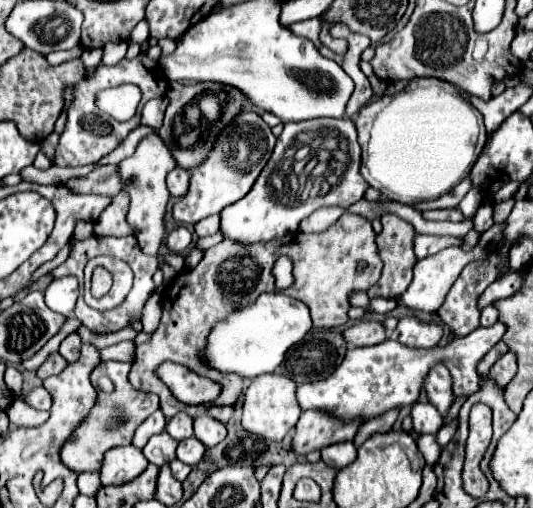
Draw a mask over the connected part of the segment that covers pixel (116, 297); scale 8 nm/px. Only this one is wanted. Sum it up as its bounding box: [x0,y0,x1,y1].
[85,257,133,311]

